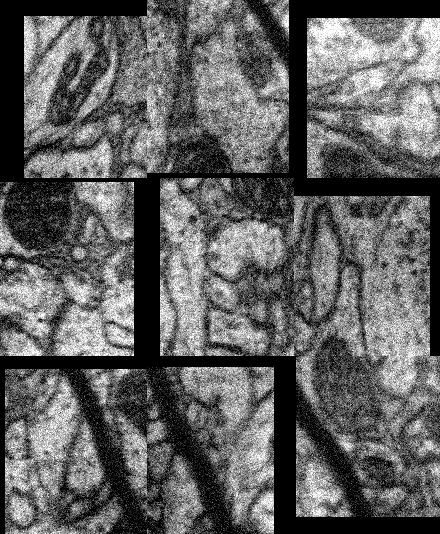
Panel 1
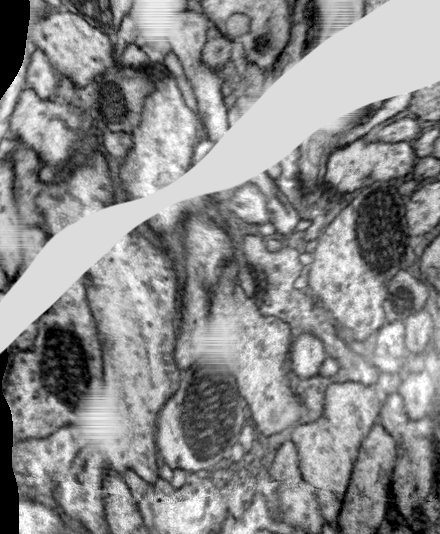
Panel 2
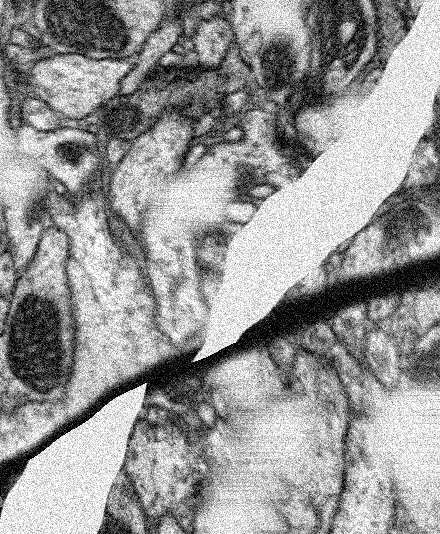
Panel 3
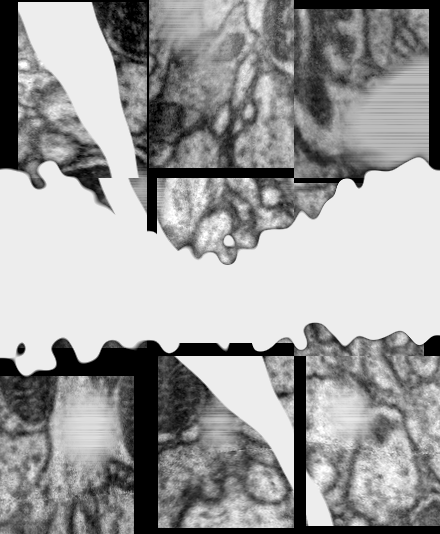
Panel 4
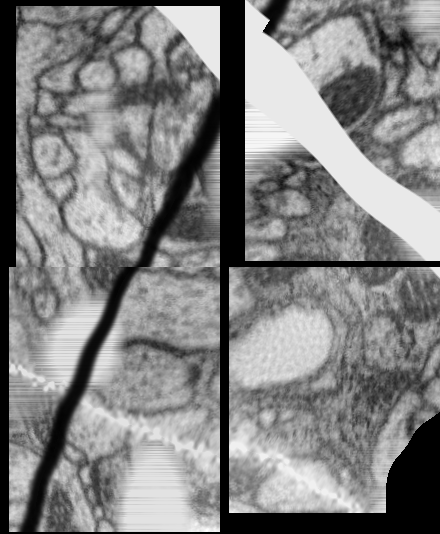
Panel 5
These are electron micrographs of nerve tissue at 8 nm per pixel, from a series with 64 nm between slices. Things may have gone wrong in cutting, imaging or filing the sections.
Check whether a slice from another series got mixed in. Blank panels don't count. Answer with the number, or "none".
5

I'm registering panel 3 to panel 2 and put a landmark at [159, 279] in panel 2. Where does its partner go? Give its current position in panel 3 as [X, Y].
[130, 250]

